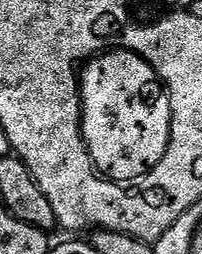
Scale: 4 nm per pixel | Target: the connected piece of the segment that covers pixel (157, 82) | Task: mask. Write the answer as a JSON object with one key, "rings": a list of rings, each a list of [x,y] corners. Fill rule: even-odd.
{"rings":[[[129,51],[109,52],[92,58],[82,69],[82,139],[101,176],[119,183],[138,183],[134,181],[141,177],[149,178],[160,159],[164,159],[170,142],[170,128],[176,123],[176,114],[170,108],[170,95],[161,76],[143,57]]]}

